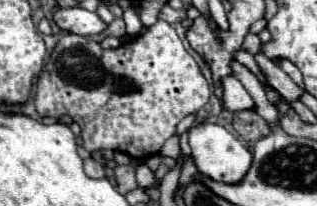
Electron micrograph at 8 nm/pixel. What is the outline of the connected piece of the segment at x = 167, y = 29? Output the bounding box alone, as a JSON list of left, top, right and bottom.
[35,20,213,160]

